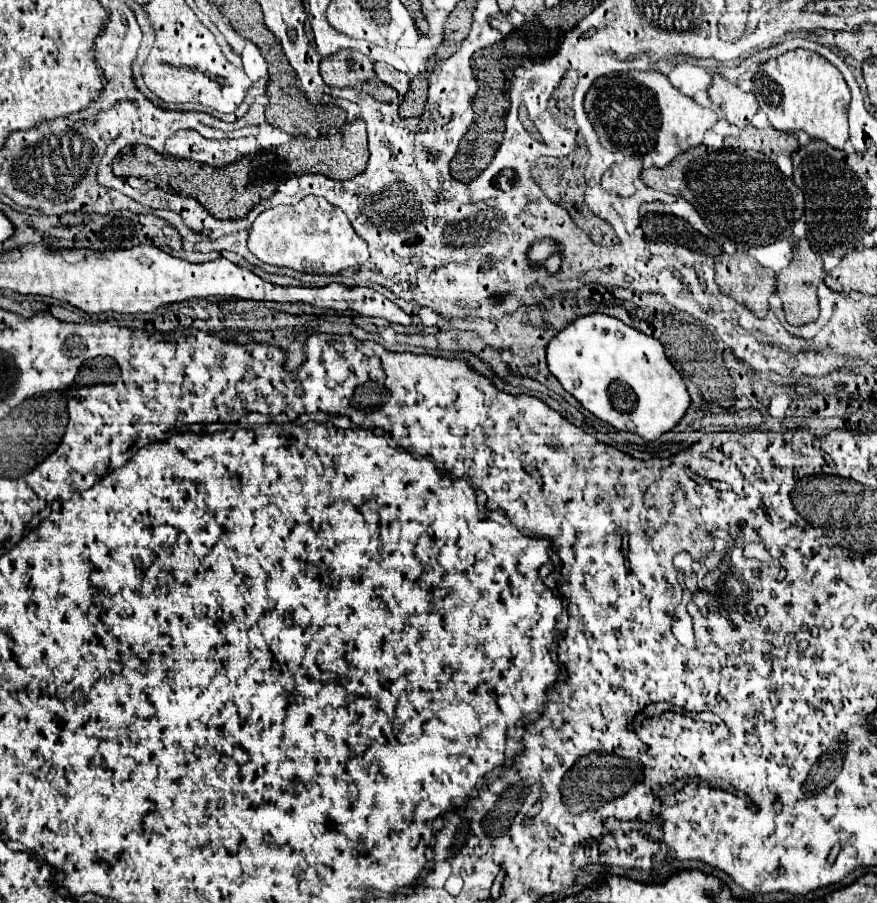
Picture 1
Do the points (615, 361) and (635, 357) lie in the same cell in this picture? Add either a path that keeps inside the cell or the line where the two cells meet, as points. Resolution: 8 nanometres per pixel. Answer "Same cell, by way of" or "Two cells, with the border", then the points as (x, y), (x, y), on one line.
Same cell, by way of (625, 358)

